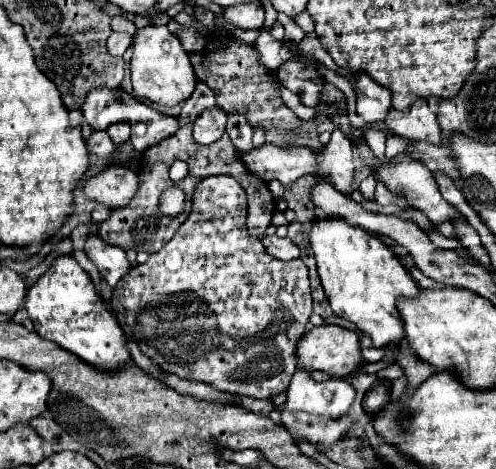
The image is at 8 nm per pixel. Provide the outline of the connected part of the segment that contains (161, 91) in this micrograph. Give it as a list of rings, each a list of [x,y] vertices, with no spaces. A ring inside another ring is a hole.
[[[145,26],[133,34],[131,82],[139,98],[147,98],[157,106],[175,106],[193,94],[195,80],[189,54],[183,50],[179,38],[167,30],[167,26]]]

